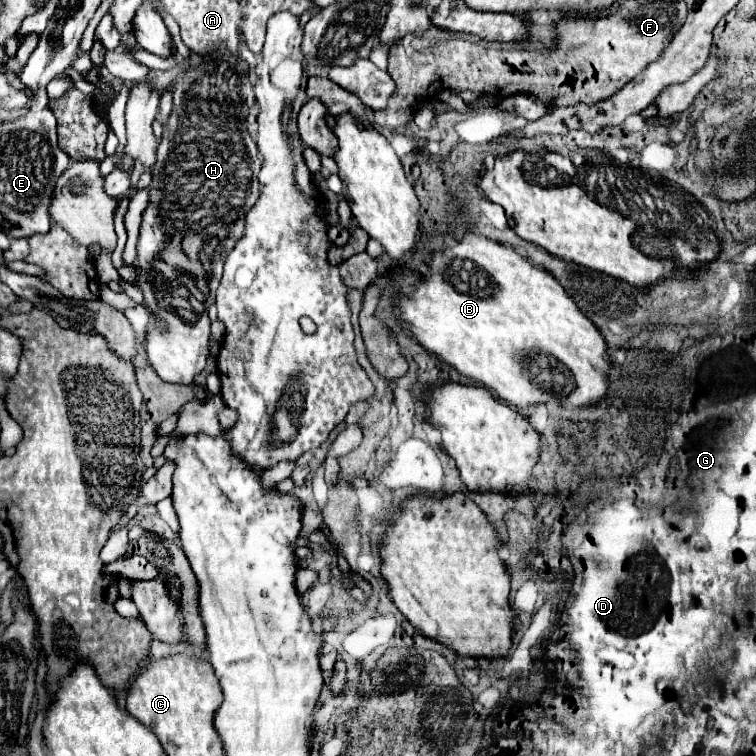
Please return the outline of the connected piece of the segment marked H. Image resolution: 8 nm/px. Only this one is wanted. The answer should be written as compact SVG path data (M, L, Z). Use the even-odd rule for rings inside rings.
M192 51L192 57L190 57L190 63L186 65L184 69L184 75L180 75L174 83L174 107L172 107L172 113L164 125L164 131L162 133L162 139L158 143L158 149L156 149L156 163L154 167L150 169L152 173L152 183L150 183L150 203L144 211L144 219L142 219L142 227L140 227L140 239L138 239L138 261L136 261L136 269L138 269L138 277L136 277L136 287L142 291L144 295L144 305L148 309L148 313L152 315L152 319L162 319L166 323L166 329L164 333L160 333L160 327L156 325L156 321L152 321L146 329L146 353L148 353L148 359L152 363L152 367L156 369L156 373L168 381L168 383L184 383L184 385L190 385L192 383L192 377L196 377L208 363L208 339L210 339L210 321L208 321L208 307L214 303L216 299L216 289L218 289L218 283L220 283L220 277L222 277L222 265L224 265L224 257L226 253L230 253L230 249L236 245L236 241L244 235L244 225L246 225L246 215L250 211L250 207L254 207L254 203L258 201L258 191L260 191L260 185L258 185L258 171L262 169L262 157L258 153L258 147L252 139L248 139L248 133L246 133L246 117L250 113L250 107L254 105L254 89L252 89L252 83L250 83L250 69L248 69L248 63L240 57L240 55L230 55L230 51L218 51L218 55L198 55ZM164 223L172 223L174 229L178 229L174 233L174 237L166 237L164 233ZM164 249L170 249L166 253L166 259L164 263L160 263L160 253Z

